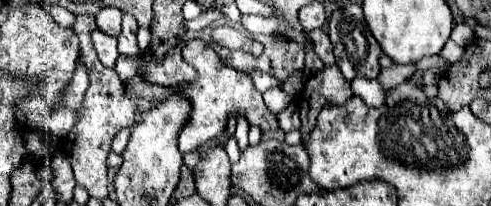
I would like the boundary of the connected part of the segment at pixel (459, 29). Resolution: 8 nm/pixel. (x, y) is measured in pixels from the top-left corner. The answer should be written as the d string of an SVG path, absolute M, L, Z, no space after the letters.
M464 23L454 25L454 29L452 29L452 39L454 39L458 45L466 47L466 45L470 45L470 41L474 41L474 29L470 29L470 27L464 25Z

